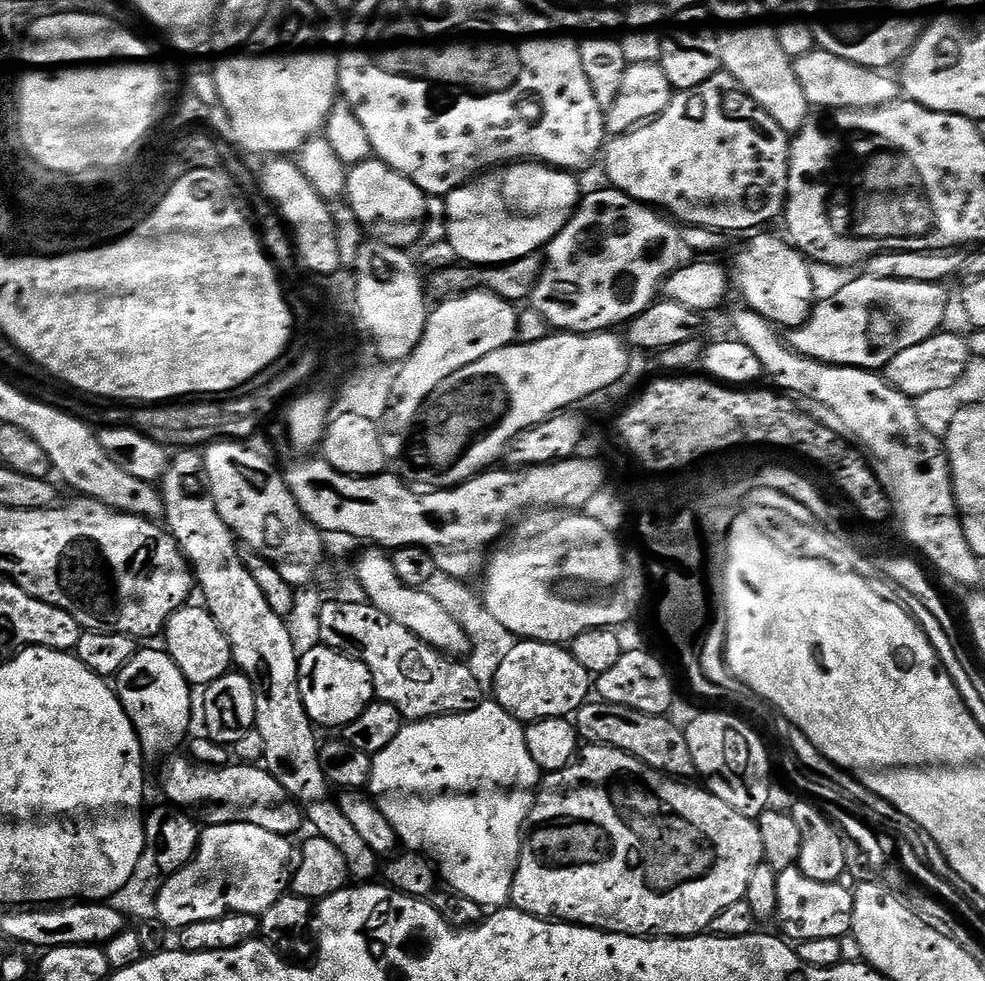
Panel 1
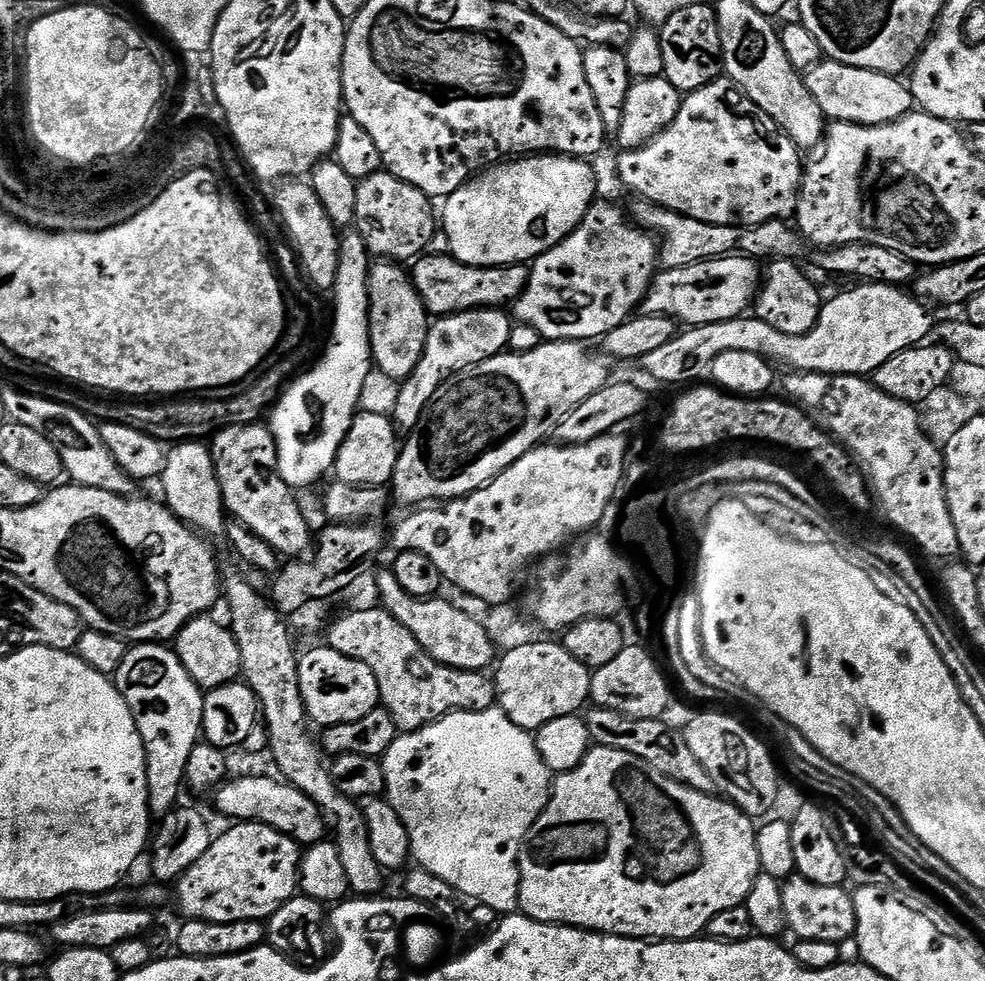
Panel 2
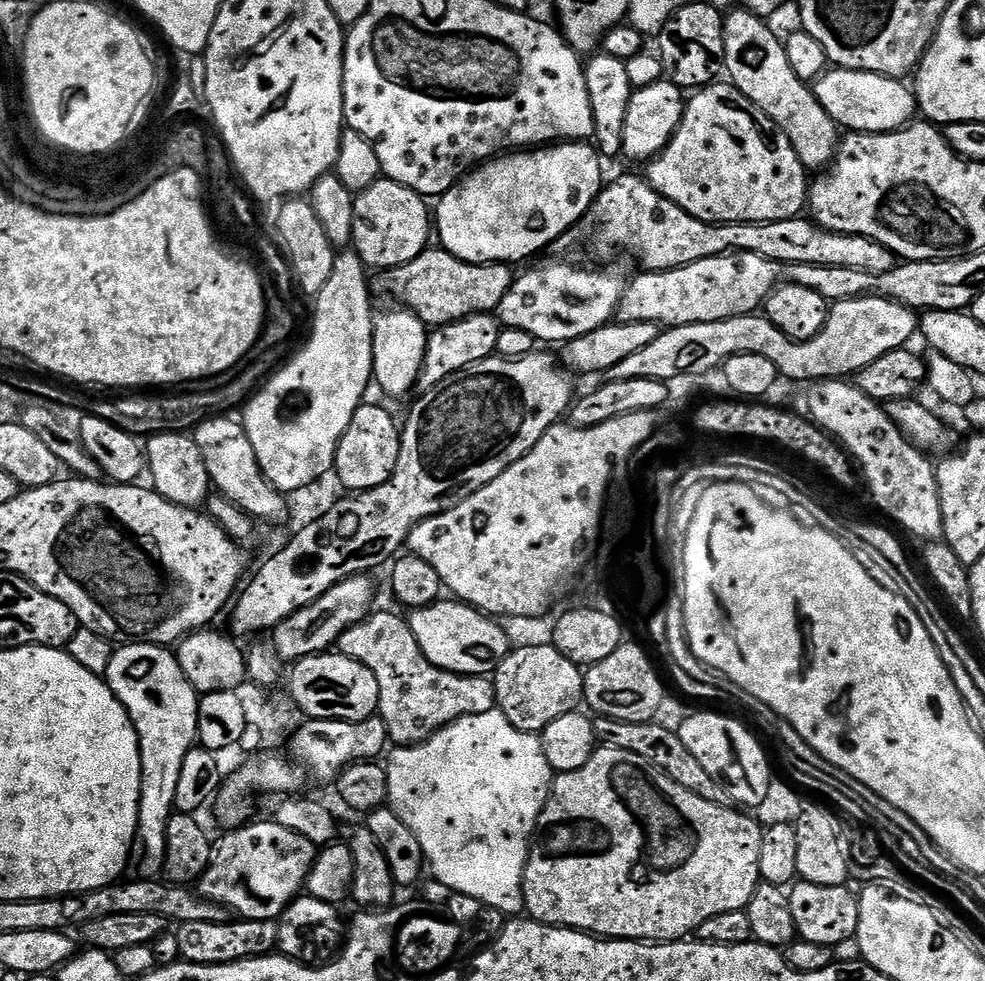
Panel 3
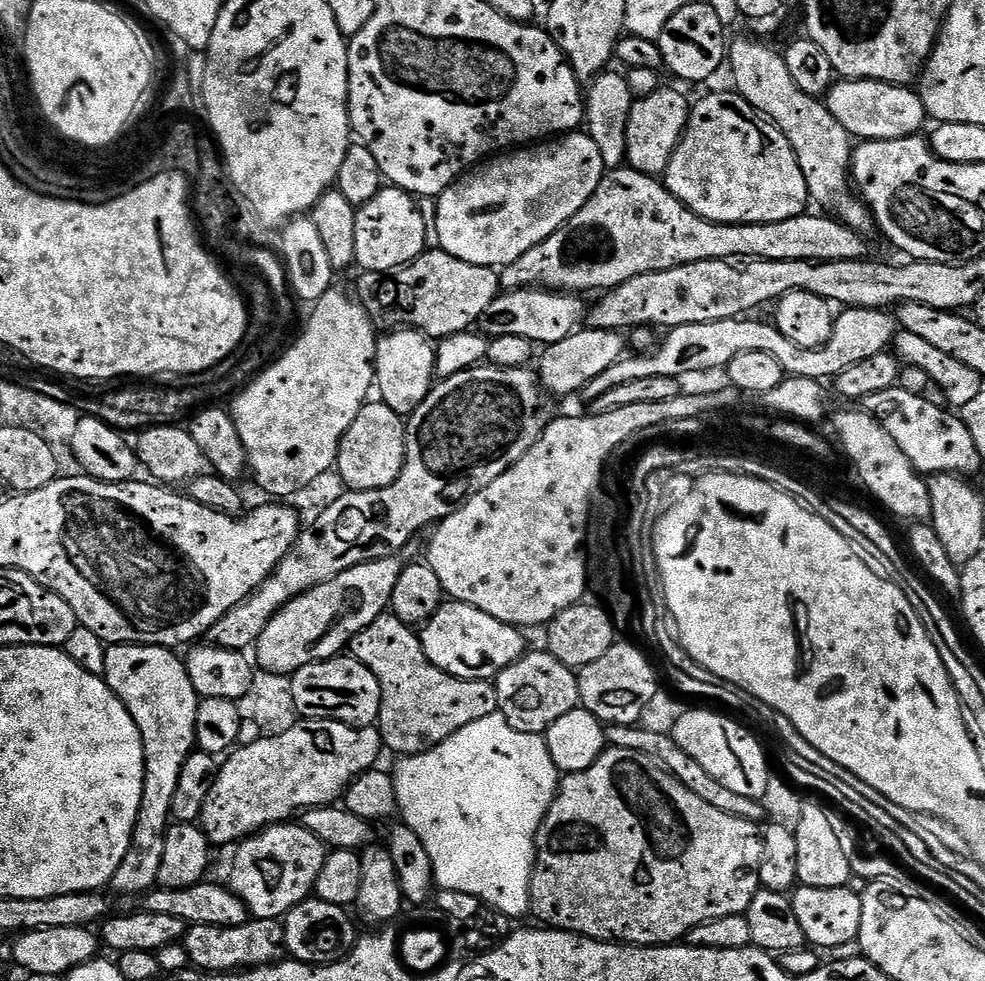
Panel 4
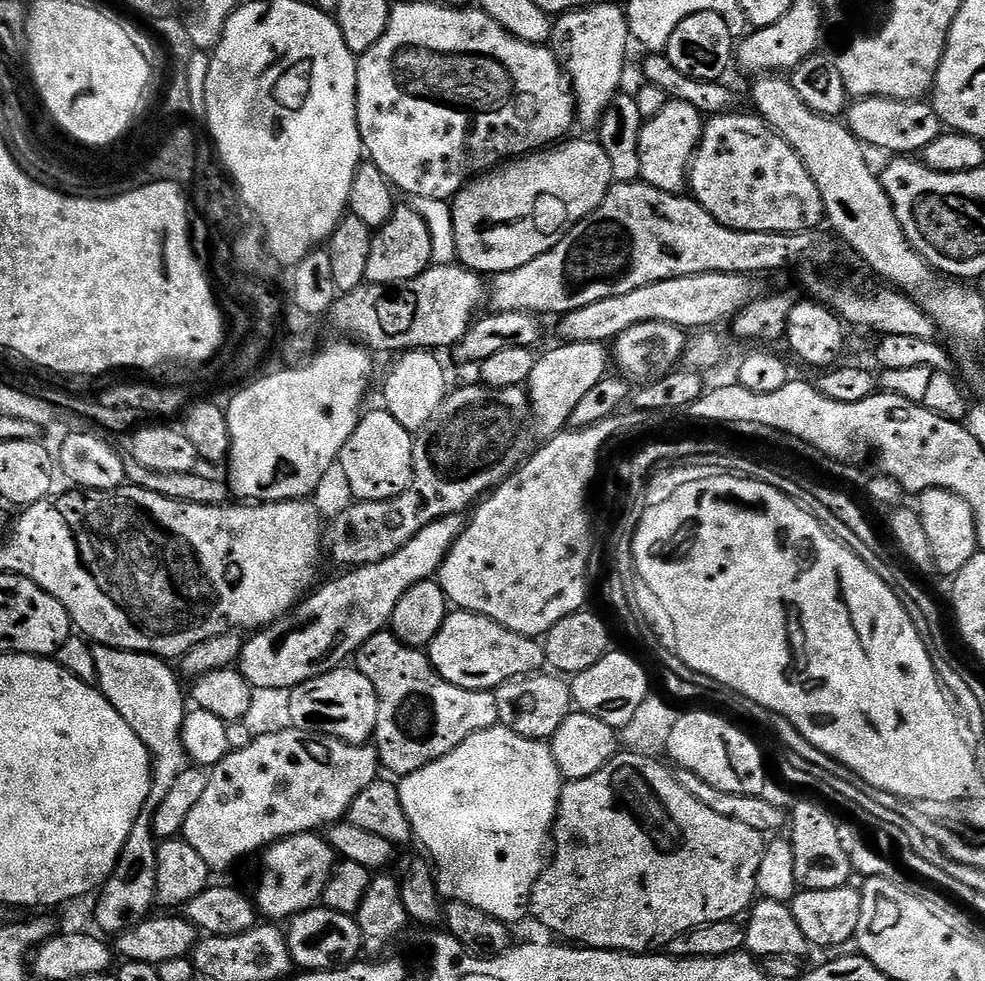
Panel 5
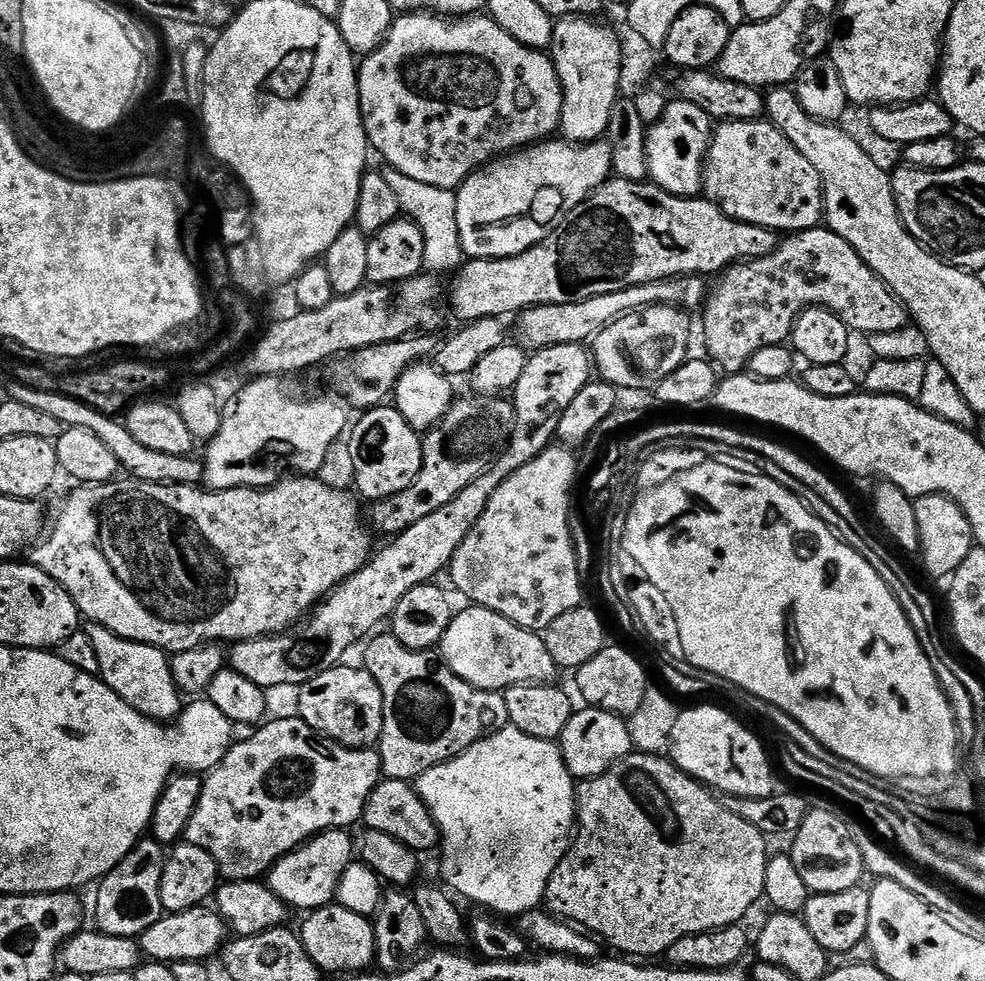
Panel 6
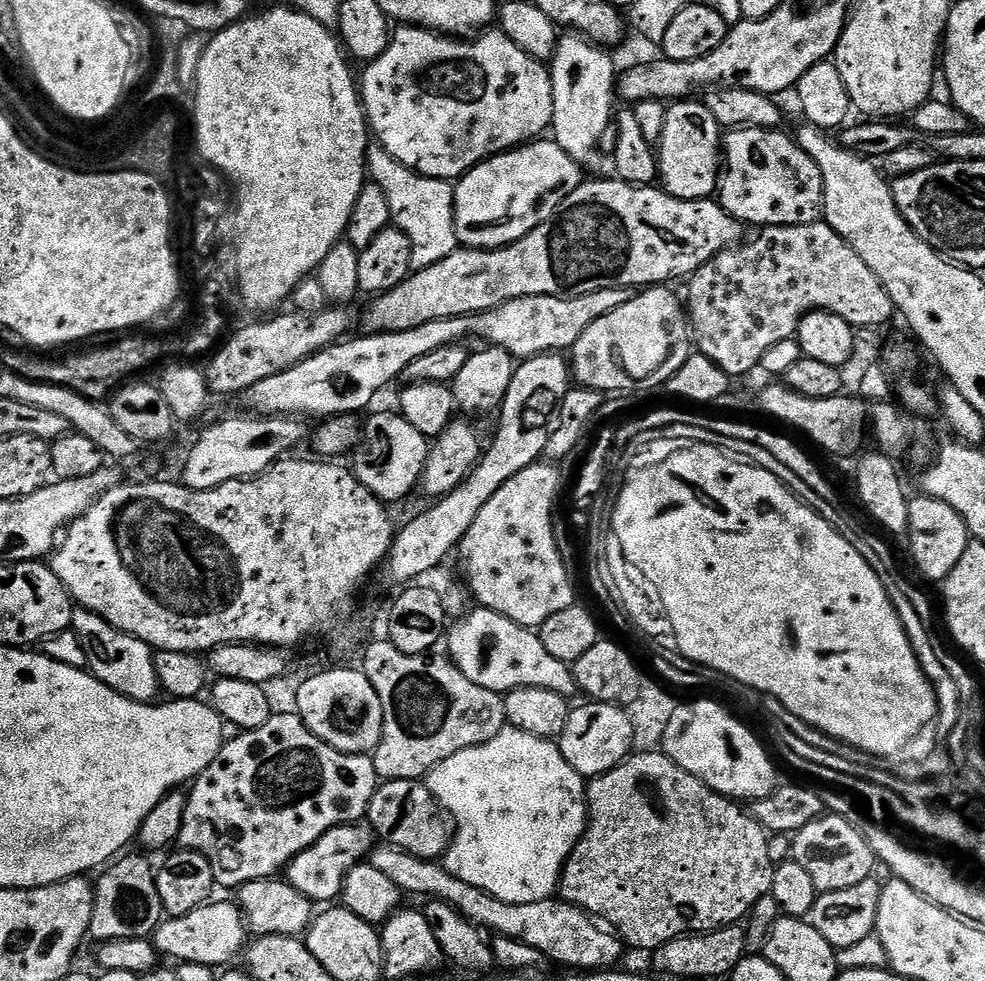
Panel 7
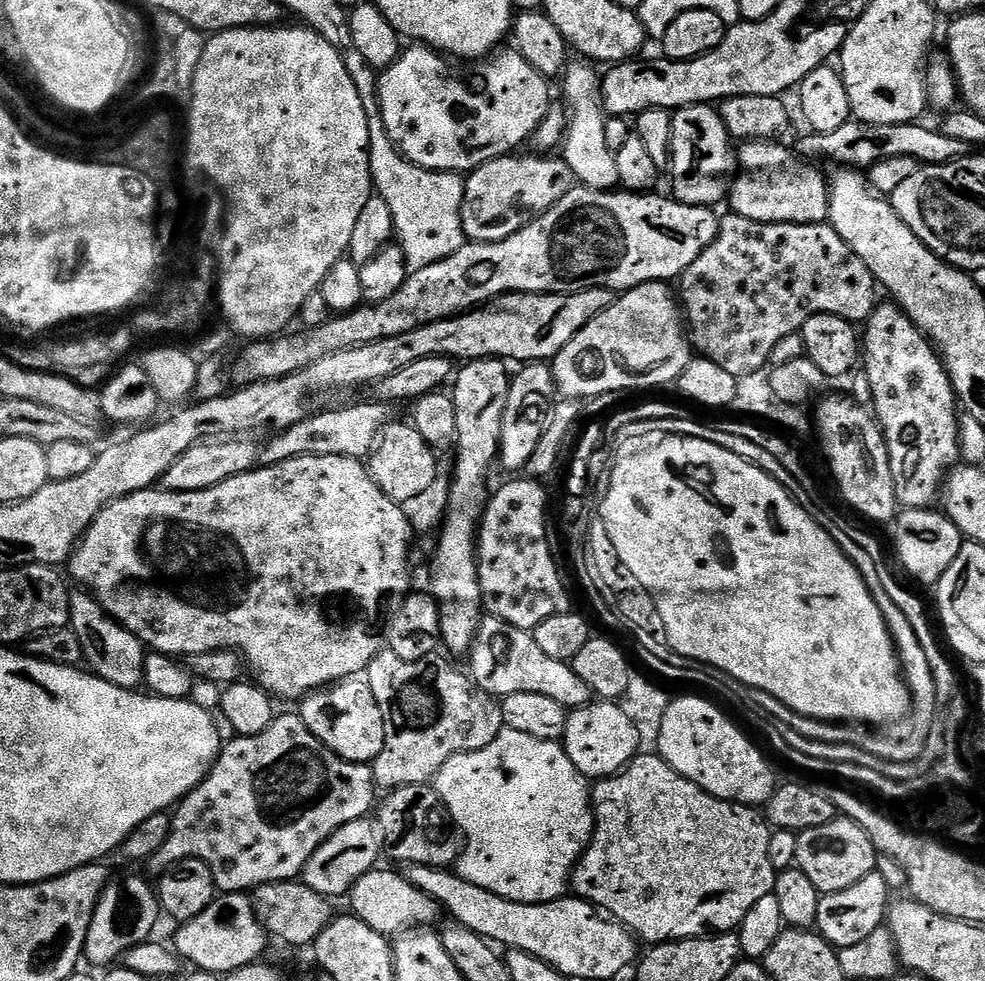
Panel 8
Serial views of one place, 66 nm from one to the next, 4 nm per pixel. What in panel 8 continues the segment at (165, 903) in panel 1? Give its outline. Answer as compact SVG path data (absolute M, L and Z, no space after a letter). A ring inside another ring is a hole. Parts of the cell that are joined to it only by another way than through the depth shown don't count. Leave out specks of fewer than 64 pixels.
M371 819L355 820L346 822L306 862L302 873L302 883L310 886L310 890L318 890L318 894L329 898L336 896L347 897L352 888L362 878L362 874L373 871L377 867L381 856L382 860L382 833Z

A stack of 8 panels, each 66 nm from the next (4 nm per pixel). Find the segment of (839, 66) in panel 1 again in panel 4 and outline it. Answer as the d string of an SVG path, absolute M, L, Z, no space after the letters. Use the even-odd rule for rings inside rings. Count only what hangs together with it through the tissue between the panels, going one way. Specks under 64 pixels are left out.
M841 79L833 85L826 103L834 118L838 118L848 135L857 141L906 140L919 137L924 123L930 120L923 95L910 91L909 87L882 84L878 80Z

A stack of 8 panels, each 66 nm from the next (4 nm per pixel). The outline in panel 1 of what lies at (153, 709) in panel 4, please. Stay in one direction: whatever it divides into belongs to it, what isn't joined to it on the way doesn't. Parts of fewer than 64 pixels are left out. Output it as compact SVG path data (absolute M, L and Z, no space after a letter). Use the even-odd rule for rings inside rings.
M141 647L115 677L114 691L132 719L140 739L140 749L149 761L158 759L163 752L174 751L184 739L183 744L189 739L194 688L168 657L167 651Z

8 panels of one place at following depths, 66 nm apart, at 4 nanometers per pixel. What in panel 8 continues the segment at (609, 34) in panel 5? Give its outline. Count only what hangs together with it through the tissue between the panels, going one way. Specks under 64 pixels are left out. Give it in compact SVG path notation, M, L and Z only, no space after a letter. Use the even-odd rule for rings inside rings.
M576 58L562 73L564 80L563 103L567 109L567 131L562 141L562 159L572 171L573 181L585 188L611 192L621 187L618 178L616 153L606 144L606 111L601 103L601 77L589 61Z

